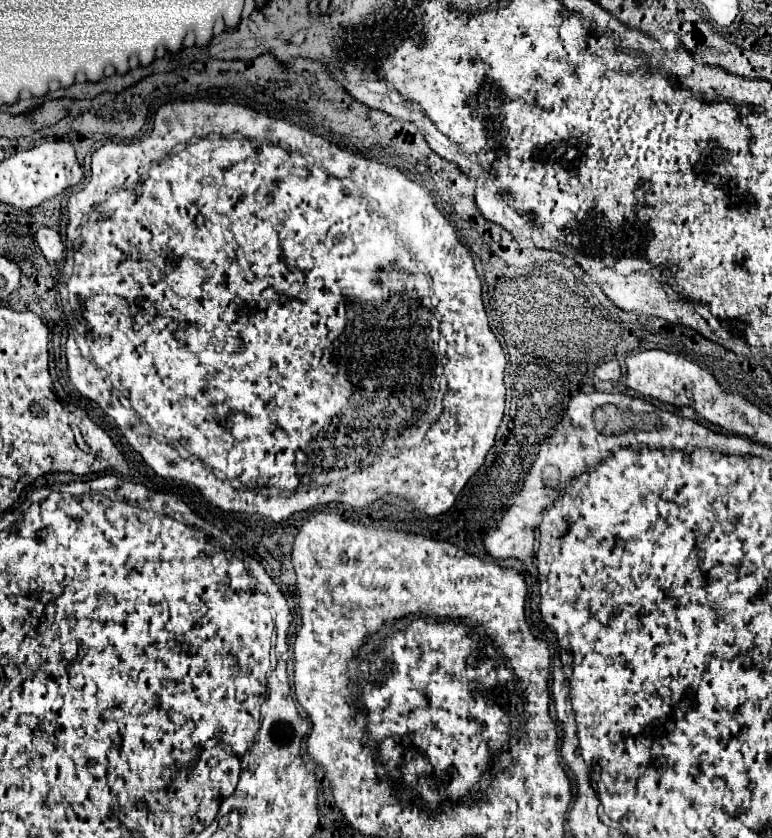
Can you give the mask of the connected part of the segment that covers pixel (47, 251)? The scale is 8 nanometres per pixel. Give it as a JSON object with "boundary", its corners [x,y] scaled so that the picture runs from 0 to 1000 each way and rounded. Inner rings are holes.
{"boundary":[[[53,272],[48,277],[48,289],[51,289],[51,296],[53,296],[56,305],[63,313],[71,313],[71,310],[79,310],[82,308],[83,291],[79,289],[76,277],[71,277],[69,272]]]}

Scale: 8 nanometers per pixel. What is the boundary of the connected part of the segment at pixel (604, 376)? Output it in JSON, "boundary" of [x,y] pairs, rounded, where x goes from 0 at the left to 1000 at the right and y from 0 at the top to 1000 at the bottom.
{"boundary":[[[791,430],[791,432],[786,432],[786,434],[778,434],[778,437],[771,442],[771,446],[773,446],[778,453],[802,453],[804,446],[807,446],[807,442],[804,442],[804,437],[802,437],[799,430]]]}

